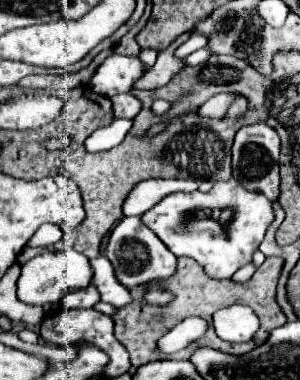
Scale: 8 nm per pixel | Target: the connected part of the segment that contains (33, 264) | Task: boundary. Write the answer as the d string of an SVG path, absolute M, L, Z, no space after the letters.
M73 247L53 251L53 253L47 251L47 253L41 253L41 255L29 259L27 263L23 263L21 277L17 281L17 297L31 305L59 303L65 293L85 289L91 283L91 277L93 277L93 269L91 269L89 259L83 253L75 251Z

